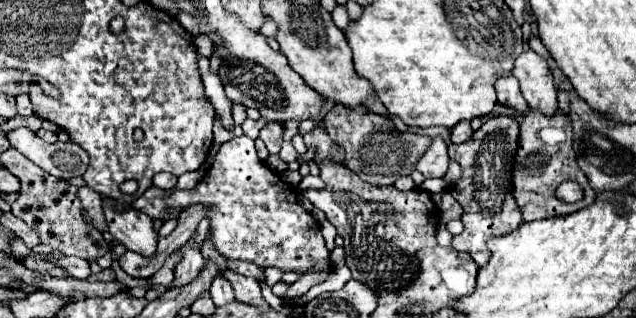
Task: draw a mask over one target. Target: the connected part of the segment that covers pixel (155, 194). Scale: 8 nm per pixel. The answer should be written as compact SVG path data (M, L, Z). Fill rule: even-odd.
M246 135L234 137L220 147L214 163L194 189L162 191L152 185L132 207L154 219L168 219L172 213L180 213L192 203L208 205L212 241L226 259L246 259L262 269L280 267L282 271L302 273L316 271L322 263L328 263L330 253L324 245L318 221L300 205L296 189L258 159L254 141ZM232 181L236 181L234 193Z

